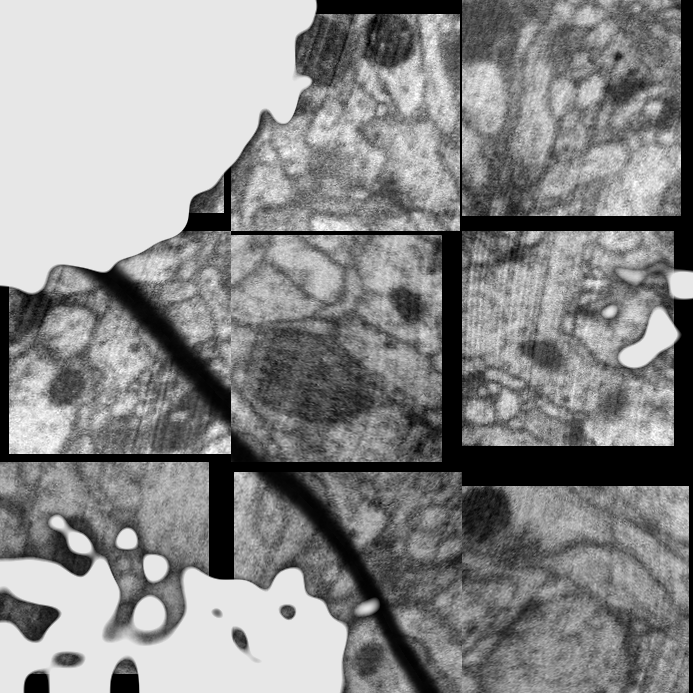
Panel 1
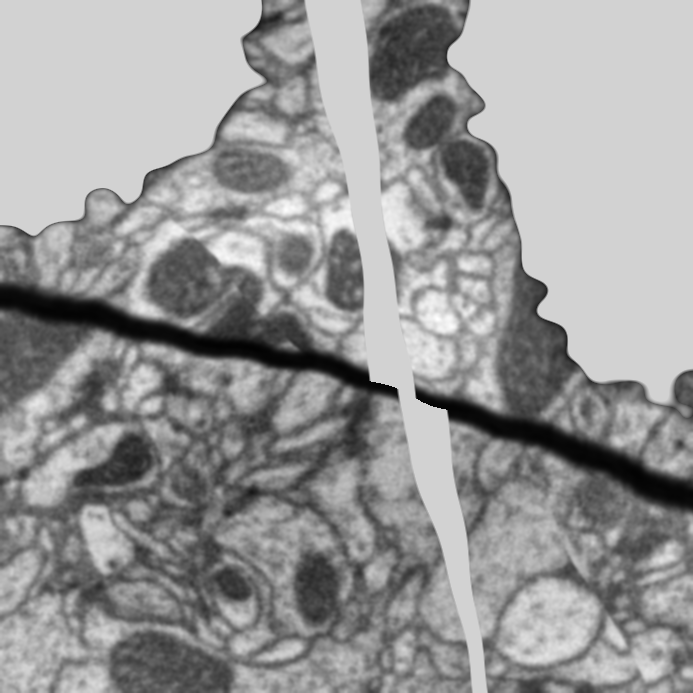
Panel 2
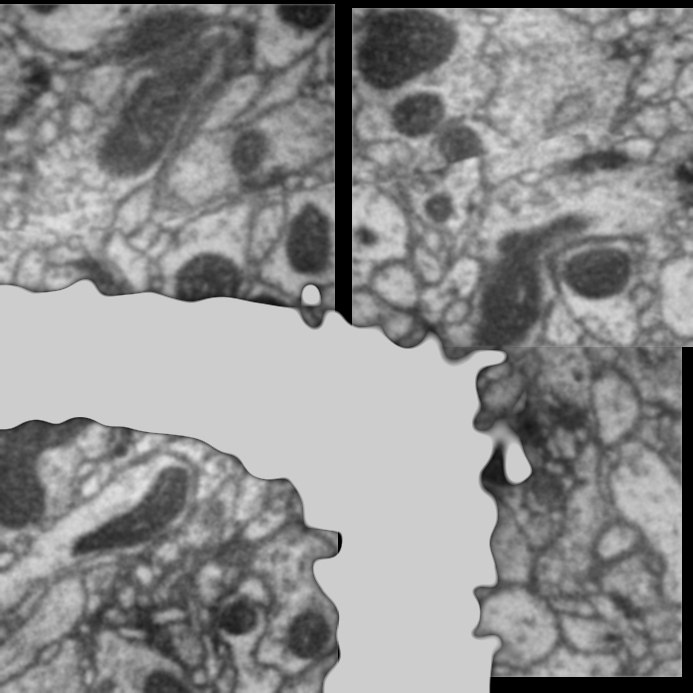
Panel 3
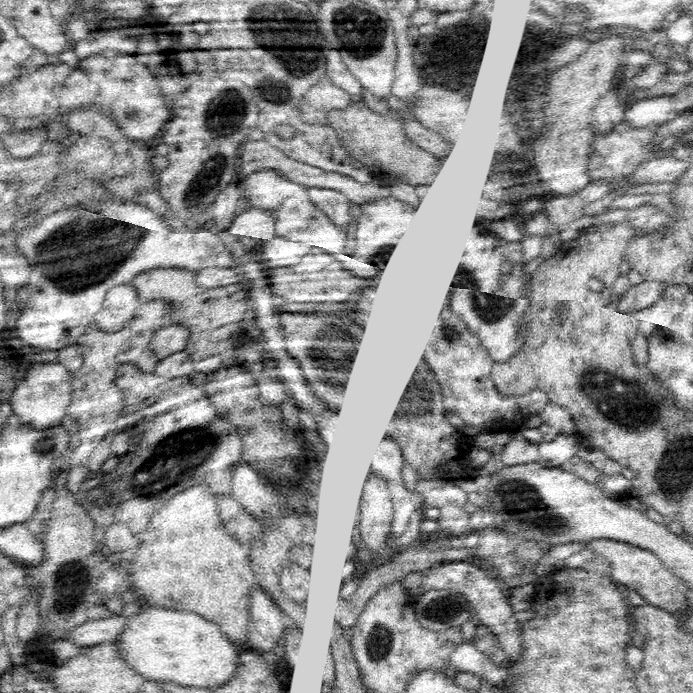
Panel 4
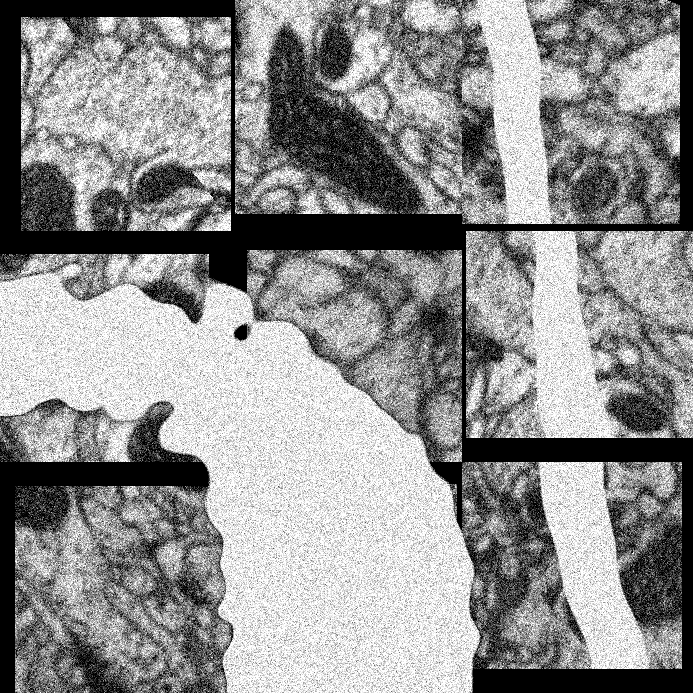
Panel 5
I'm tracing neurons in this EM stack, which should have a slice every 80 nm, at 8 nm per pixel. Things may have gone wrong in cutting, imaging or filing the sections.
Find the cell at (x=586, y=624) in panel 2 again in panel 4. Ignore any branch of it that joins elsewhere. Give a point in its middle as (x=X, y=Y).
(x=166, y=645)

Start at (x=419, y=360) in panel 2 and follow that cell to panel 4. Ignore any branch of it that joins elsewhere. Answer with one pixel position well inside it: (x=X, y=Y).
(x=320, y=277)

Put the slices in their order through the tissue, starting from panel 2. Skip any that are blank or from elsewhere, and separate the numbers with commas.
2, 5, 3, 4, 1

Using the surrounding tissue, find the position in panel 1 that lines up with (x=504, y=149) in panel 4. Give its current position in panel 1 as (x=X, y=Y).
(x=481, y=129)

